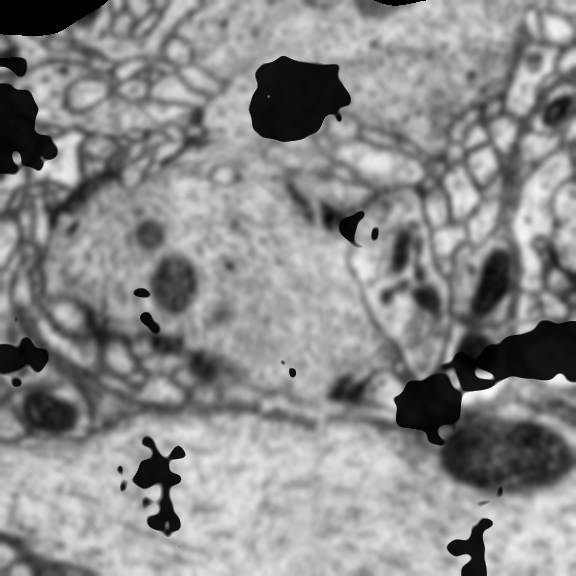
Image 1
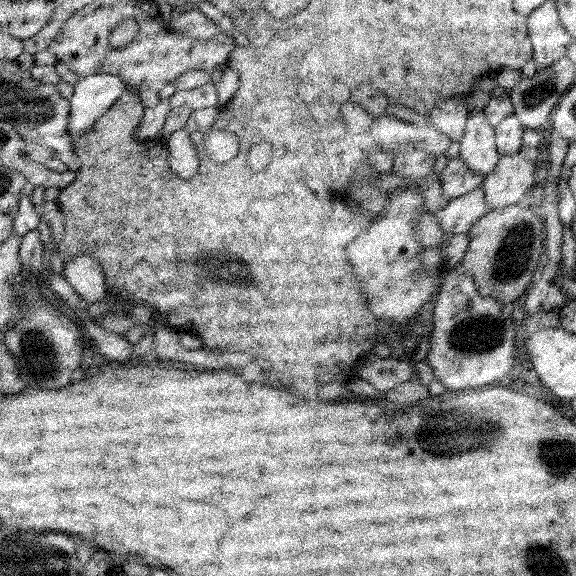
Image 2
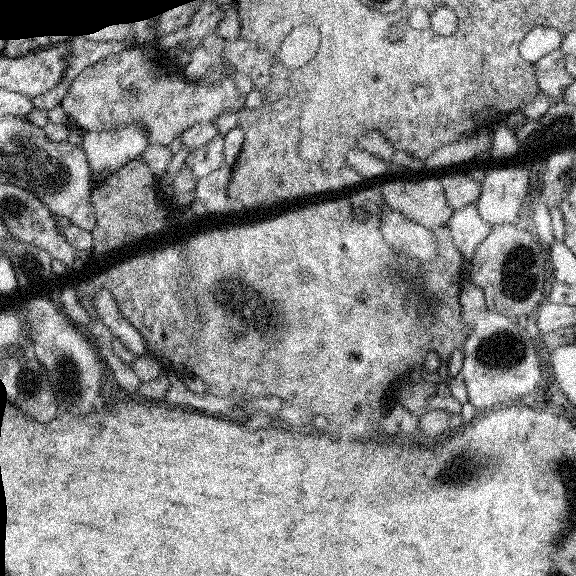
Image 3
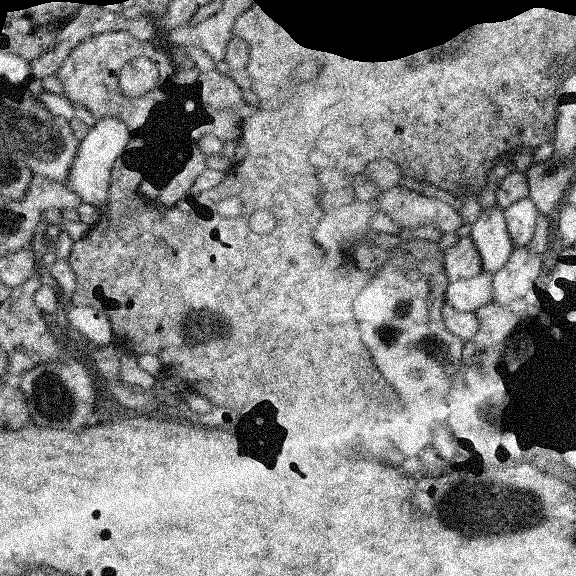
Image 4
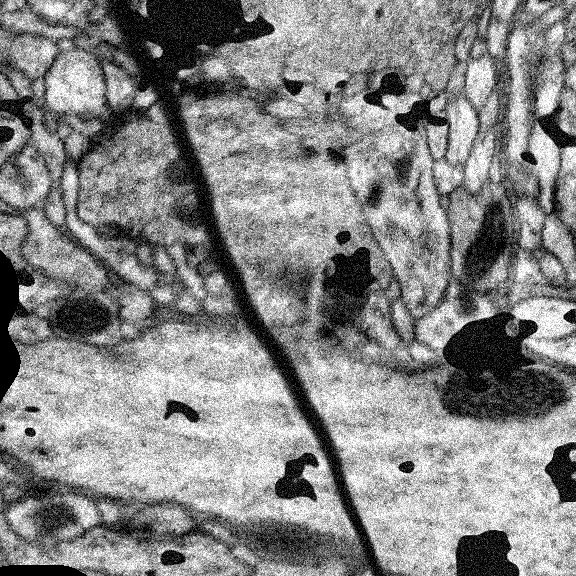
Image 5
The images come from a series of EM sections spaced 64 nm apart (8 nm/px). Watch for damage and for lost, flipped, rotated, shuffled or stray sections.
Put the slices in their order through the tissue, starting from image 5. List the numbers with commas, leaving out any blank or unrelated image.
5, 1, 4, 2, 3

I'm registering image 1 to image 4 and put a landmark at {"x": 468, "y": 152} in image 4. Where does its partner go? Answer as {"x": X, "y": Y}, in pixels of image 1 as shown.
{"x": 421, "y": 98}

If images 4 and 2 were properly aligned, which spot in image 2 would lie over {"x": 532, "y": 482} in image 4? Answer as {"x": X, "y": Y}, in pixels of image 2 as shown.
{"x": 505, "y": 403}

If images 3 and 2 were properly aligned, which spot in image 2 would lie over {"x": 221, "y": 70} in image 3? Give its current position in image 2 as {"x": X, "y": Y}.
{"x": 212, "y": 15}

